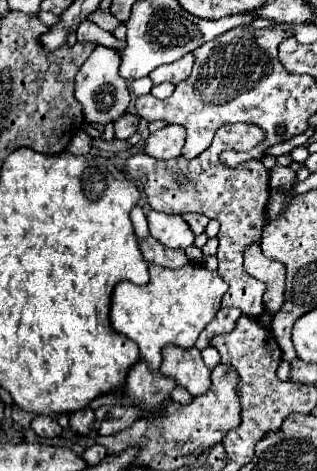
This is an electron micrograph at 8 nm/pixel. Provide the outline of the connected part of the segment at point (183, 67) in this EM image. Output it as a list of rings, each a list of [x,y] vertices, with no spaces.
[[[188,52],[188,56],[182,56],[180,60],[176,60],[172,64],[166,64],[166,66],[160,66],[160,68],[152,70],[150,72],[150,80],[154,84],[160,84],[160,82],[178,84],[178,82],[182,82],[190,74],[192,62],[194,62],[194,54]]]

